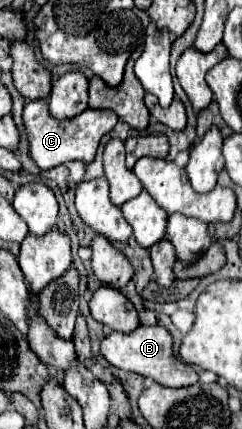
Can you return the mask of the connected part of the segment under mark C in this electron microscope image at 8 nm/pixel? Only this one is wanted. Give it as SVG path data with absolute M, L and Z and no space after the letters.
M33 100L27 102L23 110L23 120L29 130L29 146L31 146L31 156L37 162L41 170L49 170L53 166L71 162L71 160L83 160L89 164L95 158L99 140L117 124L117 114L111 110L93 110L87 108L75 118L69 120L57 120L49 114L49 104L47 100Z

